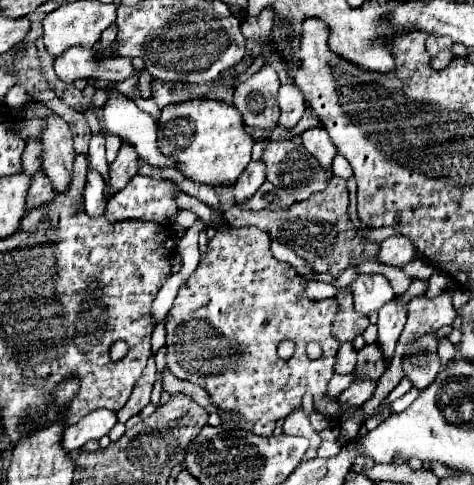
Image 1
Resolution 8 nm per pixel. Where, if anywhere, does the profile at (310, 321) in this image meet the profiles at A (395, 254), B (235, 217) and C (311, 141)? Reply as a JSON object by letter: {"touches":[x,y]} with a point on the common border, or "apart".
{"A":"apart","B":{"touches":[248,225]},"C":"apart"}

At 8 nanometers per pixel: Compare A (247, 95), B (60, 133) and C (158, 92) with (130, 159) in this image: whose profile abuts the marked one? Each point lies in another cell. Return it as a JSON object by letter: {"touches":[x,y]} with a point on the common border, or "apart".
{"A":"apart","B":"apart","C":"apart"}

